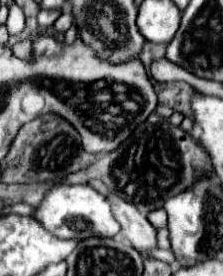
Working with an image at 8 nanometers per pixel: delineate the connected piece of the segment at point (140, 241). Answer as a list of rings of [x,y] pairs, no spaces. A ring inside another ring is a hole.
[[[109,195],[113,205],[113,213],[121,223],[121,239],[127,239],[145,259],[149,259],[149,251],[157,247],[157,229],[143,217],[131,203],[119,199],[117,195]]]

